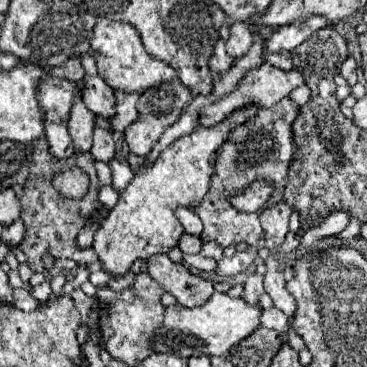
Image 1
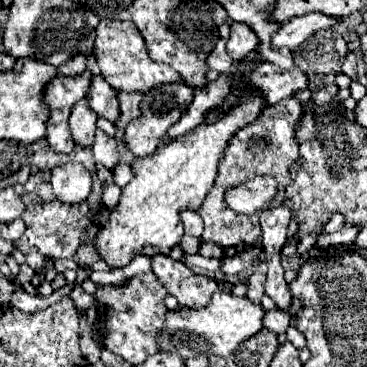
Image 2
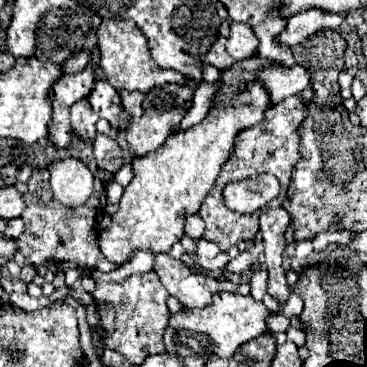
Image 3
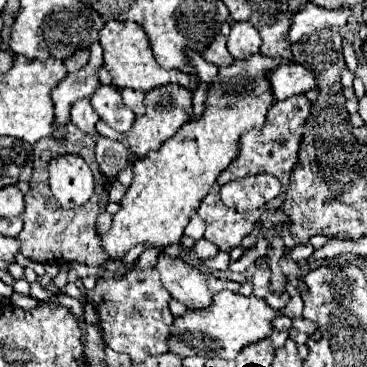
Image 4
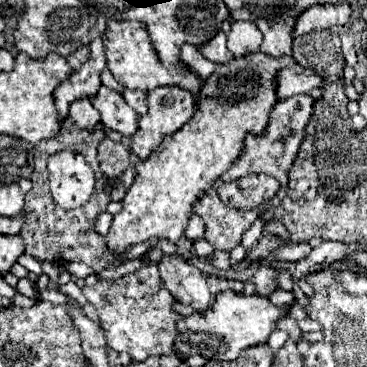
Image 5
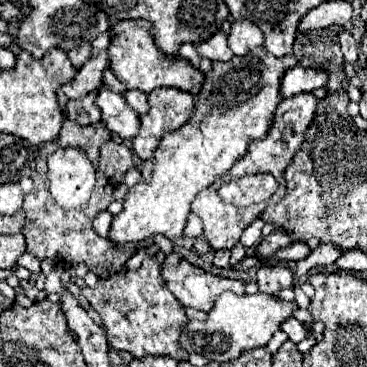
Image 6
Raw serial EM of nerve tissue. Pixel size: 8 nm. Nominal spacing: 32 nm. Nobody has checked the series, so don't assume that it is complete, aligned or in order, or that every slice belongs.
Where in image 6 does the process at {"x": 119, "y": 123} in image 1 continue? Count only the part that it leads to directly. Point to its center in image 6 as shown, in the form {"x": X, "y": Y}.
{"x": 136, "y": 99}

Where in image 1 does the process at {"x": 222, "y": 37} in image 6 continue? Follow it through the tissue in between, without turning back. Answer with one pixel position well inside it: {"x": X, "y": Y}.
{"x": 221, "y": 62}

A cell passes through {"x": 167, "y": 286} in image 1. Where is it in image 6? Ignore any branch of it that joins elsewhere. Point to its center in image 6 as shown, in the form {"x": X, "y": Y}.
{"x": 195, "y": 288}

